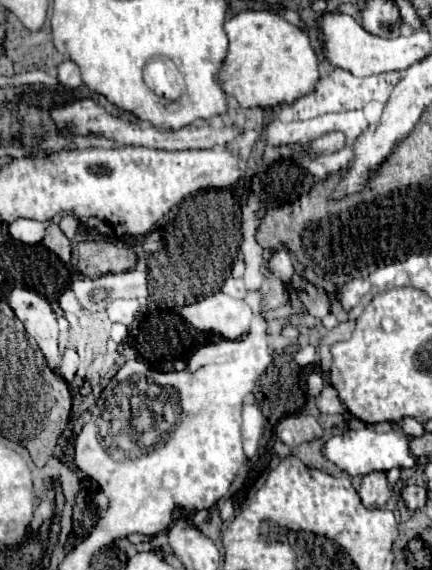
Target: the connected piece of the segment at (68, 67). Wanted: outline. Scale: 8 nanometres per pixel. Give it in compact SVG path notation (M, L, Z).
M64 60L64 62L58 66L58 80L60 80L60 84L64 84L66 88L78 88L78 86L82 84L80 68L78 68L72 60Z

